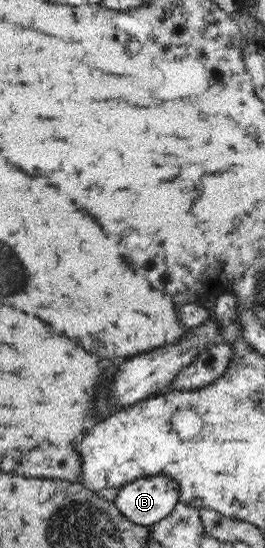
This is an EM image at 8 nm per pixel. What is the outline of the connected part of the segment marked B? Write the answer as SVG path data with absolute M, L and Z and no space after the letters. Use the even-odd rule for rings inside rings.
M142 477L118 488L114 506L124 519L139 526L152 526L179 503L178 485L164 477Z

